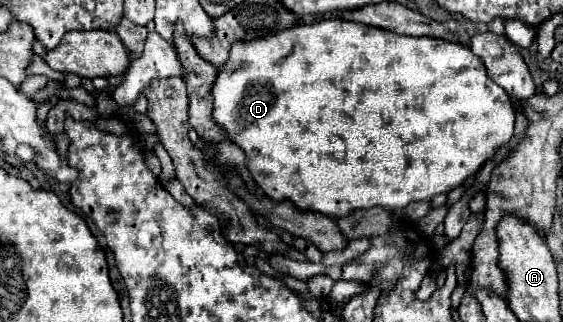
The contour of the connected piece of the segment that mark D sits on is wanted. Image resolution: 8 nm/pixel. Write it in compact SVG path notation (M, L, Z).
M334 17L322 19L320 23L314 25L296 25L296 29L288 29L270 35L266 39L234 43L230 51L230 61L220 69L216 85L212 87L212 95L214 95L214 119L226 129L230 141L248 155L248 169L256 185L274 201L290 199L294 205L298 205L298 209L320 211L328 217L332 215L344 217L352 209L370 209L370 207L402 211L408 203L430 201L434 195L456 189L468 177L472 177L484 165L484 161L488 161L496 153L498 147L510 141L510 137L514 135L514 119L516 119L508 93L488 77L486 67L470 51L470 47L426 35L422 37L398 35L386 29Z

